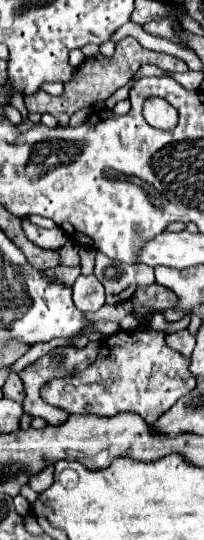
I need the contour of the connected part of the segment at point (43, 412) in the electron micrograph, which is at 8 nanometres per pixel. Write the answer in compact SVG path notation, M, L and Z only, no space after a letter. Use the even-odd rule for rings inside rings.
M89 342L89 344L87 344L85 348L81 348L81 350L63 346L63 348L55 348L53 352L45 354L43 358L39 358L39 360L35 360L33 364L29 364L27 368L23 368L23 370L19 372L19 378L21 378L23 386L25 386L25 400L23 400L23 408L25 408L25 412L27 412L29 416L33 416L33 418L37 416L37 418L47 420L47 424L51 424L51 426L59 426L59 424L63 424L63 422L67 420L69 414L65 414L63 410L57 410L55 406L45 404L43 398L39 396L39 388L41 388L45 382L49 382L51 378L71 376L73 372L79 372L79 370L87 368L87 366L93 364L93 360L97 358L97 352L99 352L99 344L97 344L97 342Z

